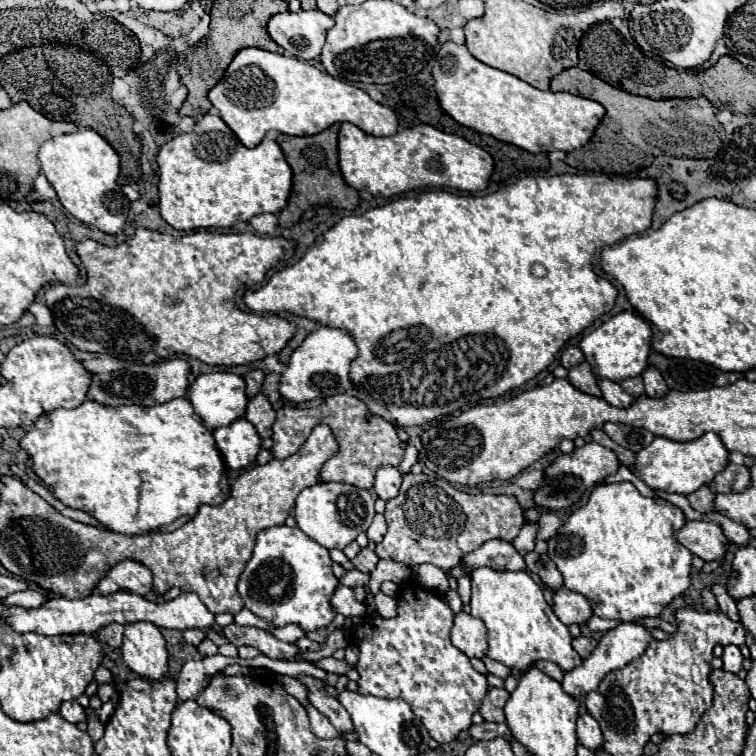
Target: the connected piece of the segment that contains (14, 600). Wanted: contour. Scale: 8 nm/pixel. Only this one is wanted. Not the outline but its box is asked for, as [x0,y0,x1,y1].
[5,590,45,608]

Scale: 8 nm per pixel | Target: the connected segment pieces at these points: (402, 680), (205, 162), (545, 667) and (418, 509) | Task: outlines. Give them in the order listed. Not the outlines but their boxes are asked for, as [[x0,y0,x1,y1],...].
[[353,582,487,744],[159,112,293,230],[535,660,563,680],[377,472,523,570]]

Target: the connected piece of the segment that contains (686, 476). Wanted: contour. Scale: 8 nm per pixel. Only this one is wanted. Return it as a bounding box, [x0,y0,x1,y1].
[631,432,729,496]

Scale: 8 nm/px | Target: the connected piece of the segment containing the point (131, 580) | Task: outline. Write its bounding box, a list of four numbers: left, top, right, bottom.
[97,560,153,596]

